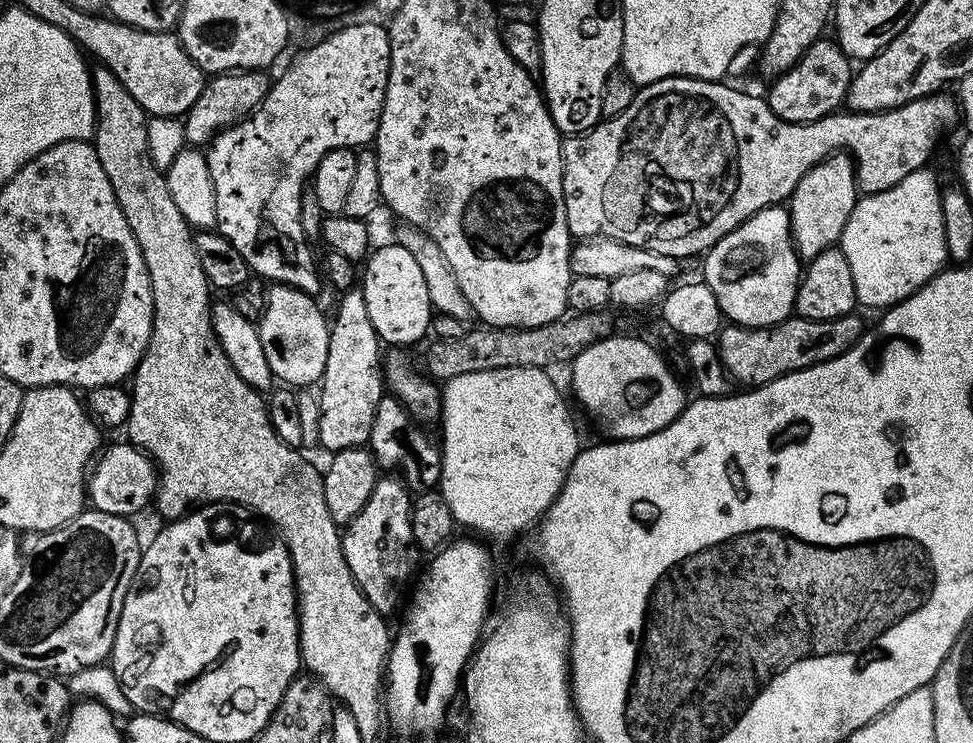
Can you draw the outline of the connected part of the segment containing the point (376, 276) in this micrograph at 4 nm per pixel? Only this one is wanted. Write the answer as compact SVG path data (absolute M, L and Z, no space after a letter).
M389 242L385 248L380 248L367 257L366 263L362 268L362 289L366 302L366 312L369 320L373 324L379 339L388 346L408 346L404 344L416 344L428 332L428 327L432 324L434 309L430 302L430 294L426 290L426 281L422 279L422 270L415 260L414 254L406 250L401 244Z

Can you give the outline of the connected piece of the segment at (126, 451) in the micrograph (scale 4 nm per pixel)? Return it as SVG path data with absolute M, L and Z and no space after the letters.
M131 442L123 443L124 444L112 444L109 448L107 445L107 447L95 457L94 463L90 468L90 475L86 480L86 500L95 511L132 518L135 517L135 512L140 512L147 504L149 507L149 505L153 503L156 495L156 485L158 483L158 469L147 452L144 452Z

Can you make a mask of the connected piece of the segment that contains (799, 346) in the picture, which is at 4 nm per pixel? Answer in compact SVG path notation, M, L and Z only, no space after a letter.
M853 314L833 320L807 320L793 315L772 328L742 328L739 324L728 322L715 337L715 348L726 372L737 385L761 388L786 374L806 370L853 348L866 331L866 324L858 316Z

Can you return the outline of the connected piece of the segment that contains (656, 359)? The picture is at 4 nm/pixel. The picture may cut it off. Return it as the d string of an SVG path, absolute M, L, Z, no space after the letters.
M613 334L594 342L570 365L572 388L580 404L605 428L609 437L633 440L654 434L680 417L686 397L672 368L647 339Z

